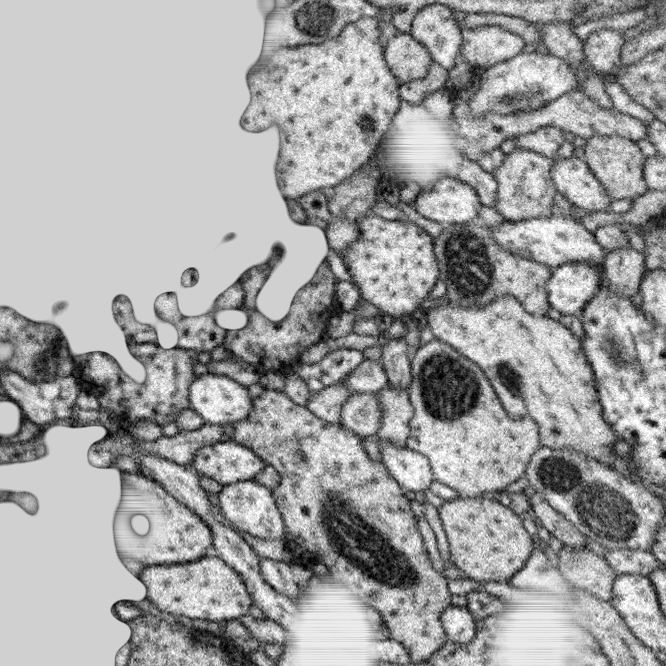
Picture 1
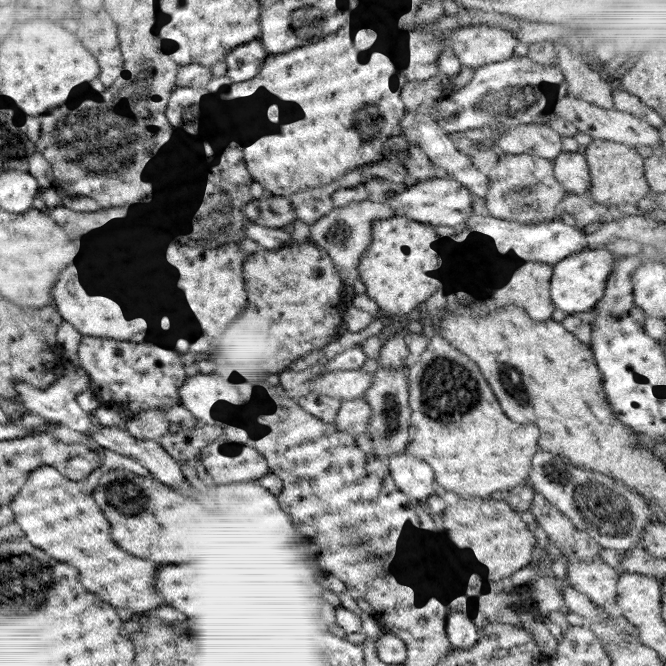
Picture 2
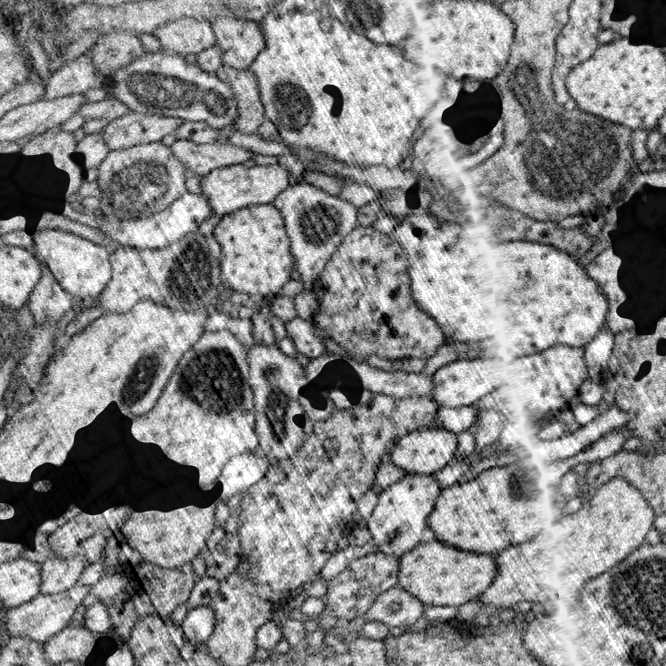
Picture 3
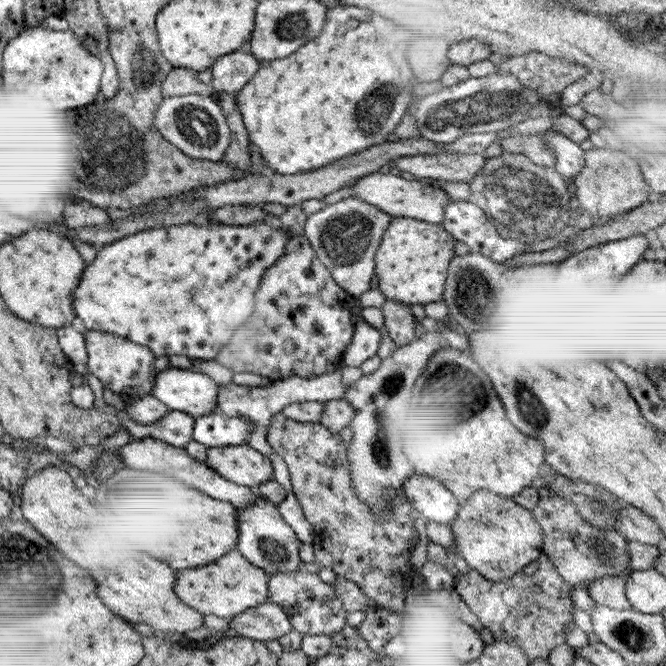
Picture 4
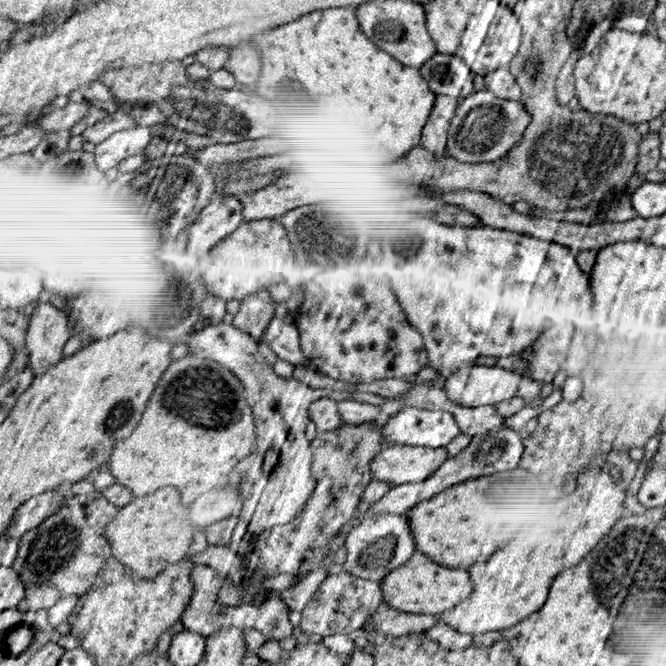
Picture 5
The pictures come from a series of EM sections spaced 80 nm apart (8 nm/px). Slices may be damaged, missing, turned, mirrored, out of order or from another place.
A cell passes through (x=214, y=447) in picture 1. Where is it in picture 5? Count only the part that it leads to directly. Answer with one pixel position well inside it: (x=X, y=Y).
(x=402, y=465)

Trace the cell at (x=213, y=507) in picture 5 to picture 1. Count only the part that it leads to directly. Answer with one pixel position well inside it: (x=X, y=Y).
(x=412, y=471)

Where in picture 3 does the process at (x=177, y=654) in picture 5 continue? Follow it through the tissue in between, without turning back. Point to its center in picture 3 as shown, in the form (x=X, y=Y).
(x=200, y=623)

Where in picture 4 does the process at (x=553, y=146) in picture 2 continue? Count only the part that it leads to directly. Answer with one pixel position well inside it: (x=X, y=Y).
(x=532, y=146)

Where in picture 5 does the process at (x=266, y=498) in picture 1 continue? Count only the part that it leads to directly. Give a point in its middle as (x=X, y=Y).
(x=386, y=541)

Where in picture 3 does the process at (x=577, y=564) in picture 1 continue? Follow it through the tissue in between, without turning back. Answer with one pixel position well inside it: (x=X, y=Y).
(x=58, y=575)

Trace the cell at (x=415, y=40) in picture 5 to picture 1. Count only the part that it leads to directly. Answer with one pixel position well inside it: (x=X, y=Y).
(x=318, y=16)

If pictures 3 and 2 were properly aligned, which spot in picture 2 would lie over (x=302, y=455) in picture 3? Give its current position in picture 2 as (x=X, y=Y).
(x=360, y=468)

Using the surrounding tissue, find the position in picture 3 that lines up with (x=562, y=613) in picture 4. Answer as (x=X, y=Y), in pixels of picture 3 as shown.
(x=100, y=600)

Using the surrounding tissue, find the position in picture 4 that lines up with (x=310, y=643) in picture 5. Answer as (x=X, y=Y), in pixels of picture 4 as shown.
(x=344, y=644)

